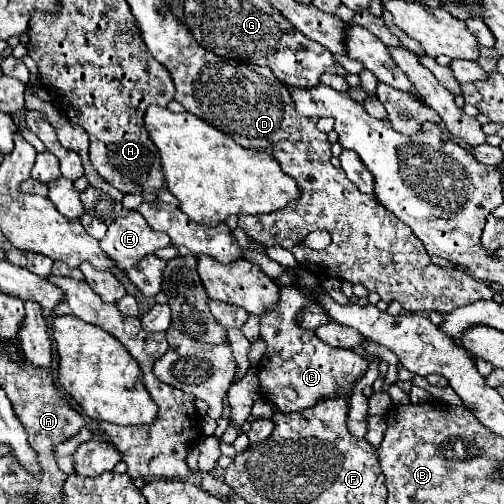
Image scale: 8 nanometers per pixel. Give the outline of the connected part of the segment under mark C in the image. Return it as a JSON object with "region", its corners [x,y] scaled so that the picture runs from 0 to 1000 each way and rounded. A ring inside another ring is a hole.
{"region":[[[567,565],[556,573],[552,605],[544,613],[536,613],[536,621],[520,621],[520,633],[516,633],[516,653],[524,653],[520,657],[524,669],[516,669],[516,673],[524,673],[524,681],[528,681],[528,696],[524,696],[524,708],[512,728],[516,732],[512,736],[516,776],[560,819],[599,815],[607,808],[619,808],[639,788],[663,788],[667,780],[698,780],[706,756],[718,752],[718,744],[730,732],[730,716],[718,712],[714,704],[706,704],[698,692],[663,692],[663,688],[647,685],[643,677],[635,677],[623,657],[599,653],[591,645],[591,621],[611,601],[615,601],[615,589],[607,589],[607,581],[599,581],[587,565]]]}

